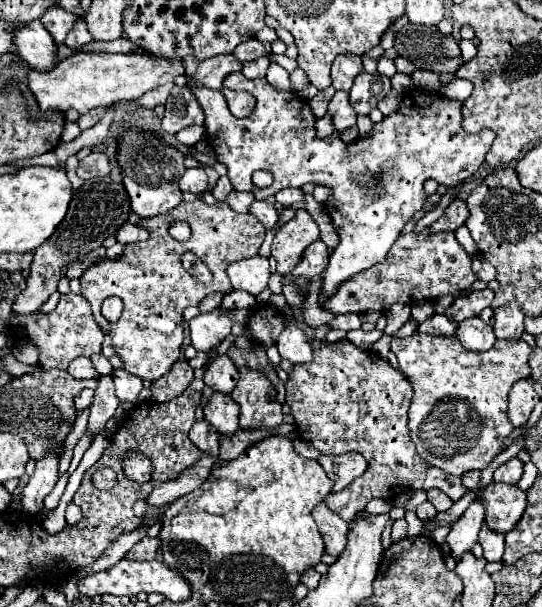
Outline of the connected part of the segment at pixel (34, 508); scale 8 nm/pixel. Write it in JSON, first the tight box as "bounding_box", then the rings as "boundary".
{"bounding_box":[22,454,58,514],"boundary":[[[46,454],[36,462],[36,470],[30,482],[22,490],[22,510],[28,514],[40,514],[44,510],[44,498],[50,494],[58,480],[58,454]]]}

